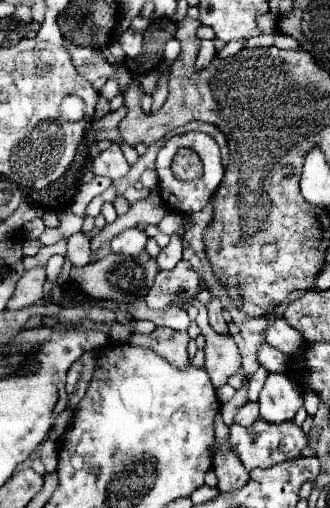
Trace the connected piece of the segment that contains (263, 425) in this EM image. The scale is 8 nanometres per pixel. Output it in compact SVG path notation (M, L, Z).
M257 419L253 427L231 427L229 445L235 449L235 455L241 459L247 471L255 467L273 467L281 461L289 461L301 455L301 451L307 447L307 435L295 421L283 421L283 423L267 423L263 419Z

